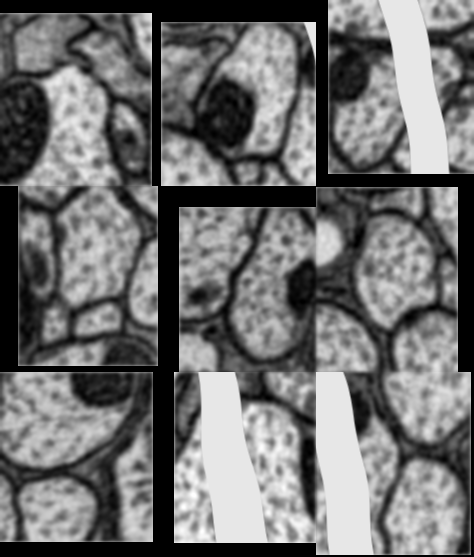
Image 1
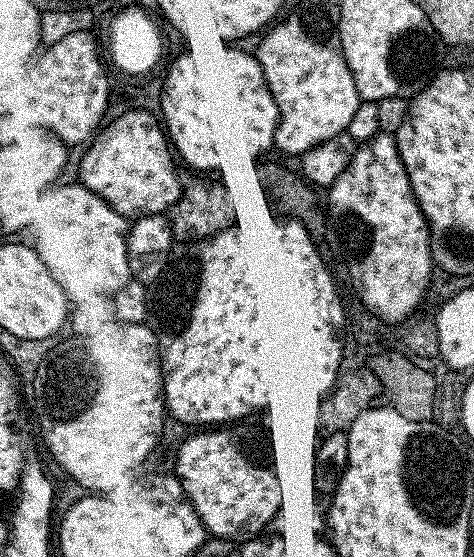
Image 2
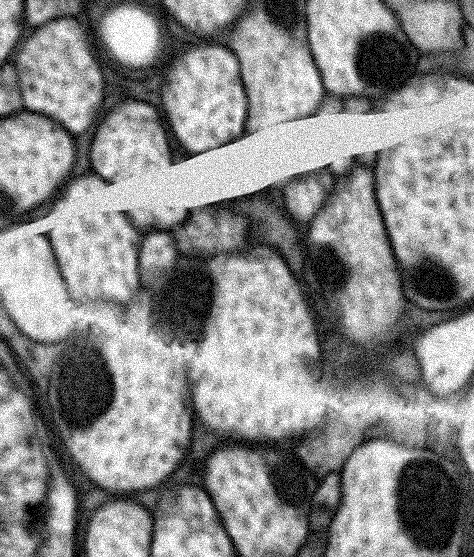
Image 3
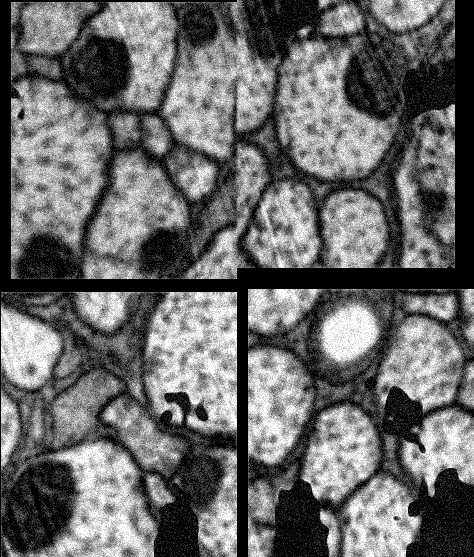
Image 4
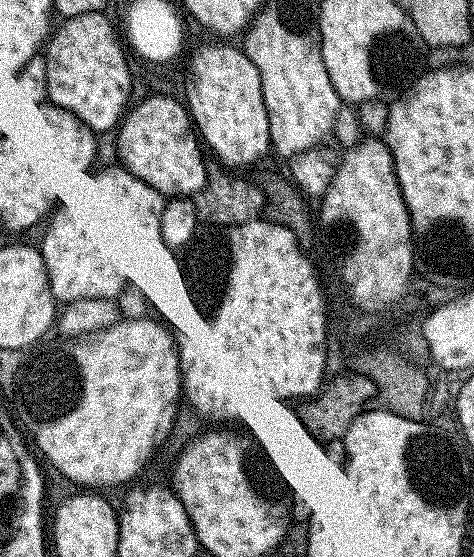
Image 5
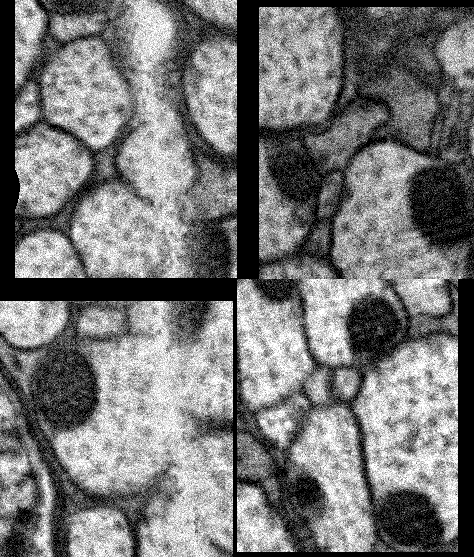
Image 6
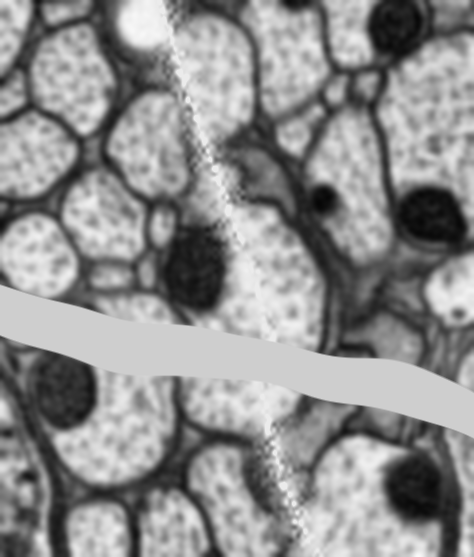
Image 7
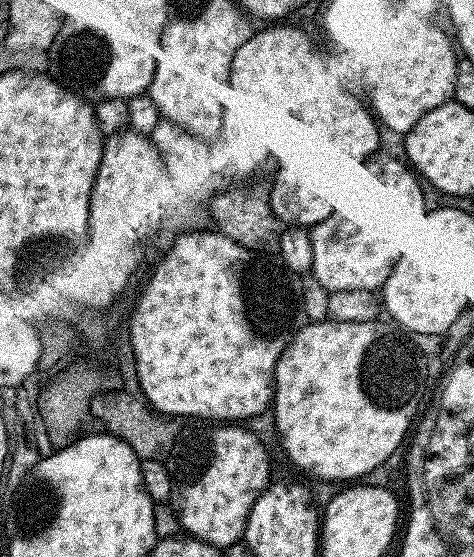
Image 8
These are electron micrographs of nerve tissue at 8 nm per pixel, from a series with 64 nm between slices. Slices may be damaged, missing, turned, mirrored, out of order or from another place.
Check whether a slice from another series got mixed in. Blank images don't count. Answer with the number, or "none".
none

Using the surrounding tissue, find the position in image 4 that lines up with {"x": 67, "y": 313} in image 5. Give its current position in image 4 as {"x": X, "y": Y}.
{"x": 358, "y": 7}

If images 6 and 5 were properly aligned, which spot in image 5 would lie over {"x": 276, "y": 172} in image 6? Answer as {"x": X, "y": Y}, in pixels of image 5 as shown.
{"x": 246, "y": 468}

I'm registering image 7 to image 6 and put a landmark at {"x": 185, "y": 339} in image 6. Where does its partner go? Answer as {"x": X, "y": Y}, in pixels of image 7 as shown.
{"x": 204, "y": 313}

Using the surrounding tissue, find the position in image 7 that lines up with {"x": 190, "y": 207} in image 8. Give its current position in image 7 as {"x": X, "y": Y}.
{"x": 264, "y": 177}

